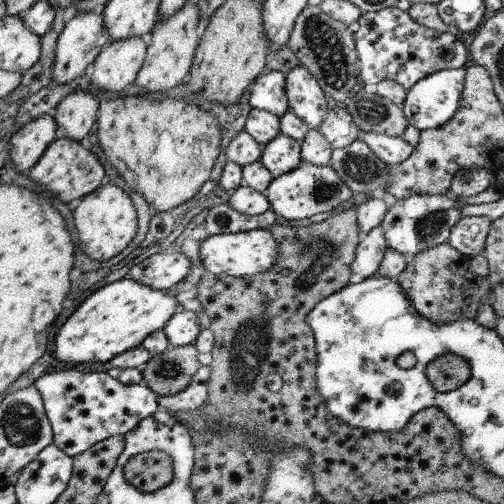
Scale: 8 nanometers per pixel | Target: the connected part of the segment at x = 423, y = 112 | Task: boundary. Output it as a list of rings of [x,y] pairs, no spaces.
[[[463,68],[442,69],[433,75],[425,76],[412,88],[409,88],[406,91],[406,98],[401,108],[406,124],[413,126],[419,132],[426,129],[435,129],[446,124],[453,117],[460,104],[465,74],[466,70]]]

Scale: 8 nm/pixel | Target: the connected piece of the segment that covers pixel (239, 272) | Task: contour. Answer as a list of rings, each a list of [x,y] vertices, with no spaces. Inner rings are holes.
[[[264,229],[219,234],[200,243],[199,257],[202,268],[213,275],[249,277],[265,273],[274,266],[278,258],[278,245],[270,232]]]

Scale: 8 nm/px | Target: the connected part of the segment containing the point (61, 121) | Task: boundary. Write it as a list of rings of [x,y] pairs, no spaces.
[[[76,89],[72,94],[65,96],[52,111],[56,127],[63,130],[63,137],[80,143],[89,136],[96,123],[97,101],[92,92]]]

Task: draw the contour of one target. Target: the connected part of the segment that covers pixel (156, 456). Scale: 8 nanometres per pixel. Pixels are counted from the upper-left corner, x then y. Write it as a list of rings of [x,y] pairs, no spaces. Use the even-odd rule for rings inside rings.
[[[143,451],[130,457],[123,466],[125,481],[145,493],[166,486],[171,471],[171,461],[162,451]]]

